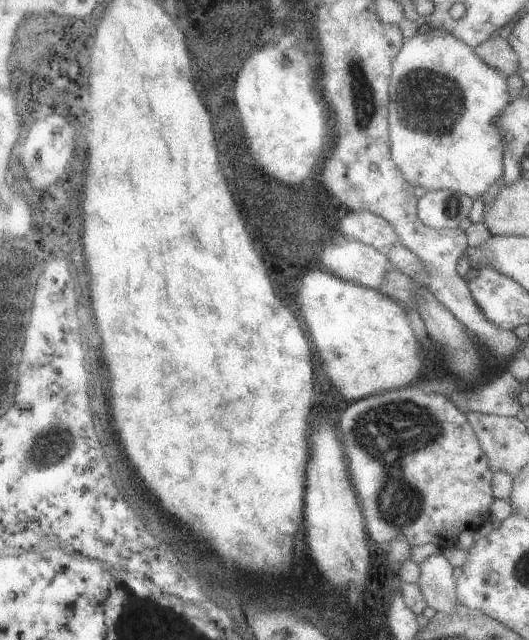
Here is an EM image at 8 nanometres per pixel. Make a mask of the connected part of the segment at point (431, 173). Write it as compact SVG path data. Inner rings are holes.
M430 31L421 35L415 34L413 37L405 39L404 45L401 47L397 57L395 57L392 66L388 92L390 102L388 129L390 134L390 157L409 185L413 185L419 192L449 189L449 191L463 193L463 195L467 195L473 200L481 199L487 193L489 187L503 175L504 136L498 129L496 118L499 118L505 112L511 102L511 97L507 92L507 82L508 77L500 73L499 70L487 65L475 54L473 48L446 32Z

